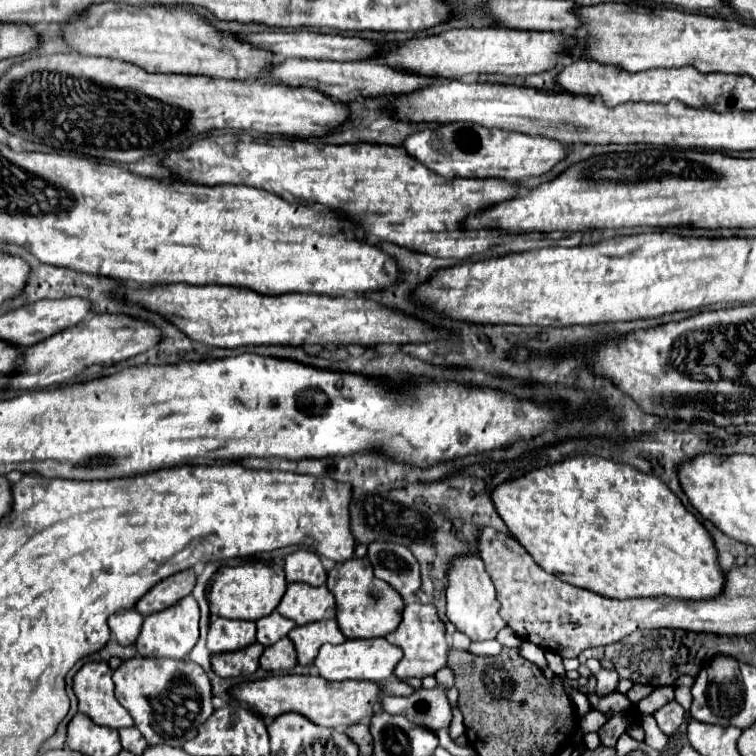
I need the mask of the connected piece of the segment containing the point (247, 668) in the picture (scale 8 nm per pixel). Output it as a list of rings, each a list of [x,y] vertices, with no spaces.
[[[253,643],[239,651],[211,655],[211,667],[219,677],[251,677],[259,669],[259,657],[263,653],[261,643]]]

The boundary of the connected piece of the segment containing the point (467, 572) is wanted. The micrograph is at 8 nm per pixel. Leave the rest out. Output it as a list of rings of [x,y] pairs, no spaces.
[[[467,555],[467,557],[455,559],[455,563],[451,565],[449,587],[447,587],[447,619],[457,627],[457,631],[465,633],[471,641],[495,639],[497,633],[505,627],[499,615],[495,585],[489,579],[479,555]]]

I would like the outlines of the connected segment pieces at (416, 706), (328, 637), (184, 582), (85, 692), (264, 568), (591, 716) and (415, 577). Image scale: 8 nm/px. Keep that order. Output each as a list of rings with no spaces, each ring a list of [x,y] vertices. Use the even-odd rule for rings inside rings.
[[[449,667],[443,673],[435,673],[437,685],[433,689],[419,689],[409,697],[383,697],[381,709],[391,715],[403,715],[411,723],[427,727],[429,731],[449,729],[453,711],[447,699],[447,691],[455,685],[455,675]]]
[[[327,619],[327,621],[307,623],[303,627],[295,627],[287,637],[295,645],[299,665],[311,665],[323,643],[333,643],[333,645],[345,643],[345,637],[339,631],[335,619]]]
[[[185,569],[181,573],[175,573],[163,581],[159,581],[153,589],[149,589],[135,605],[135,609],[139,613],[143,613],[145,617],[157,611],[163,611],[167,607],[171,607],[173,603],[177,603],[179,599],[187,597],[193,587],[195,587],[195,573],[193,569]]]
[[[89,661],[79,669],[79,673],[75,675],[75,685],[73,685],[73,691],[79,699],[79,711],[89,715],[97,725],[105,725],[111,729],[133,727],[131,715],[115,699],[115,693],[113,693],[115,687],[113,687],[111,675],[113,675],[113,669],[107,665],[107,661]]]
[[[245,563],[237,567],[223,567],[213,575],[209,589],[209,609],[211,613],[225,619],[247,619],[257,621],[267,617],[279,605],[279,599],[285,595],[287,581],[281,567],[273,567],[269,563]]]
[[[591,709],[583,719],[581,719],[581,729],[583,733],[589,733],[589,731],[599,731],[599,727],[605,723],[605,715]]]
[[[371,543],[367,551],[375,575],[387,581],[403,599],[409,599],[421,587],[419,563],[413,553],[399,543]]]

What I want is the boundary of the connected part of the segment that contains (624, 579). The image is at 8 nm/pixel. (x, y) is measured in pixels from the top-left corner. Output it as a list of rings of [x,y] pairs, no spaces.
[[[575,457],[575,459],[567,459],[559,465],[551,465],[551,467],[543,467],[537,471],[531,471],[527,475],[523,475],[521,479],[515,481],[507,481],[503,485],[499,485],[493,491],[493,501],[497,507],[497,513],[503,517],[503,521],[509,527],[509,533],[531,553],[531,557],[551,575],[559,577],[561,581],[581,587],[581,589],[589,589],[597,595],[603,597],[611,597],[611,599],[655,599],[655,597],[673,597],[673,599],[711,599],[723,593],[725,587],[725,575],[719,567],[719,559],[717,559],[717,547],[713,543],[711,533],[701,525],[701,521],[685,509],[685,505],[679,501],[679,497],[669,491],[669,487],[651,475],[645,475],[637,469],[633,469],[631,465],[621,465],[621,463],[613,463],[609,459],[601,459],[601,457]]]

